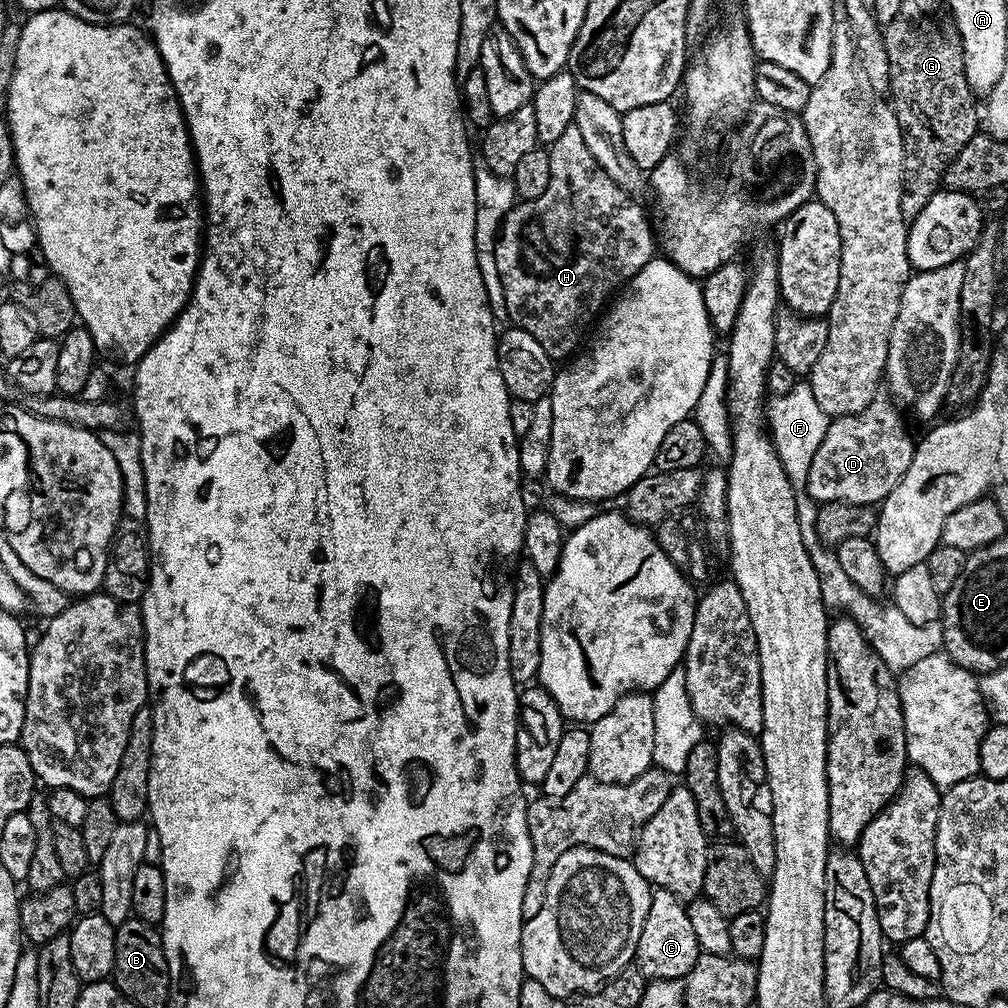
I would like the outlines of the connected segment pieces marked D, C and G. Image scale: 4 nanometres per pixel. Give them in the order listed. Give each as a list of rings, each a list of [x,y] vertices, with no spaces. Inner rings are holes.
[[[878,394],[870,406],[858,415],[835,417],[827,428],[821,446],[815,451],[810,472],[804,485],[808,497],[821,504],[826,501],[846,501],[848,504],[876,506],[883,503],[905,476],[915,452],[915,441],[895,404],[885,394]]]
[[[656,888],[650,902],[650,914],[646,914],[646,926],[642,926],[642,938],[638,938],[634,964],[649,981],[684,980],[701,954],[698,938],[694,938],[694,926],[690,926],[687,907],[679,896],[670,894],[665,888]]]
[[[897,18],[883,25],[886,58],[890,64],[890,103],[896,111],[904,135],[904,193],[900,201],[902,214],[908,222],[918,218],[922,206],[930,202],[935,192],[941,191],[944,171],[948,169],[958,150],[962,150],[962,146],[966,146],[966,142],[970,142],[970,138],[974,138],[978,131],[978,108],[976,112],[975,106],[972,105],[973,97],[964,94],[968,92],[968,83],[964,73],[964,51],[959,36],[943,36],[940,32],[931,32],[928,28],[919,28],[920,26],[907,18]]]

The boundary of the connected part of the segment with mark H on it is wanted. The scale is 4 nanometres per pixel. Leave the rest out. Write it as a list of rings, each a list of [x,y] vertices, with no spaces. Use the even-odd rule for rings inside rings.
[[[575,126],[565,130],[559,138],[554,138],[554,142],[548,148],[548,157],[550,158],[550,186],[546,186],[546,194],[542,194],[542,198],[537,200],[517,203],[516,207],[508,212],[504,225],[500,227],[500,235],[496,242],[496,257],[498,258],[498,278],[502,278],[502,291],[506,294],[508,320],[515,327],[526,330],[526,334],[538,338],[538,342],[542,342],[542,350],[546,350],[546,354],[553,362],[564,362],[581,347],[579,344],[580,339],[584,336],[584,331],[591,326],[592,319],[594,319],[594,324],[597,317],[605,311],[606,305],[613,299],[612,291],[619,284],[620,287],[627,285],[628,281],[634,278],[634,274],[638,274],[638,270],[642,270],[642,266],[646,266],[654,259],[654,252],[652,252],[654,228],[653,225],[652,228],[648,225],[648,216],[644,213],[643,206],[636,201],[639,199],[634,198],[633,193],[622,190],[622,186],[618,186],[618,182],[614,182],[614,178],[610,178],[610,174],[606,174],[606,170],[602,170],[602,166],[598,166],[598,162],[594,162],[594,154],[590,154],[586,141],[582,139],[581,132]]]

